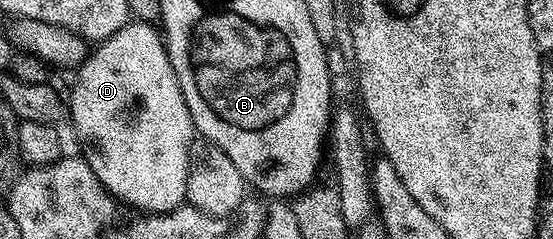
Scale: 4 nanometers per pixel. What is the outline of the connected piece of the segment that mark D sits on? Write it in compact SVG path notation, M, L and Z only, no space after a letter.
M128 21L126 26L122 26L116 34L98 43L88 53L86 60L83 61L82 66L78 67L76 74L79 75L75 78L75 87L71 90L71 98L69 94L69 122L75 125L75 134L79 137L80 144L83 145L82 157L87 159L89 168L93 168L97 180L101 180L103 187L120 203L128 202L129 205L136 206L139 212L170 214L171 211L184 205L187 196L185 180L187 179L187 169L189 168L189 152L197 131L191 122L189 108L185 104L185 96L181 92L181 84L177 84L177 76L173 72L173 64L167 55L167 48L160 31L150 22Z

